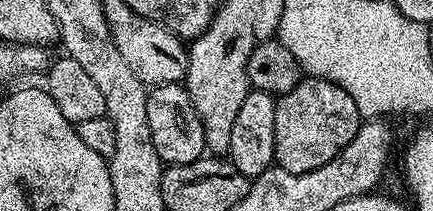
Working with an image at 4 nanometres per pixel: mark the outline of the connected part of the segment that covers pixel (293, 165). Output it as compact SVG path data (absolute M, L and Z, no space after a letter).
M305 77L290 92L276 98L276 111L274 112L275 165L281 166L286 172L295 174L322 168L322 164L334 160L334 156L338 156L338 152L342 152L342 148L346 148L346 144L350 144L350 140L354 140L361 121L354 100L350 100L350 96L346 96L346 92L342 92L342 88L338 88L338 84L328 82L324 78Z

